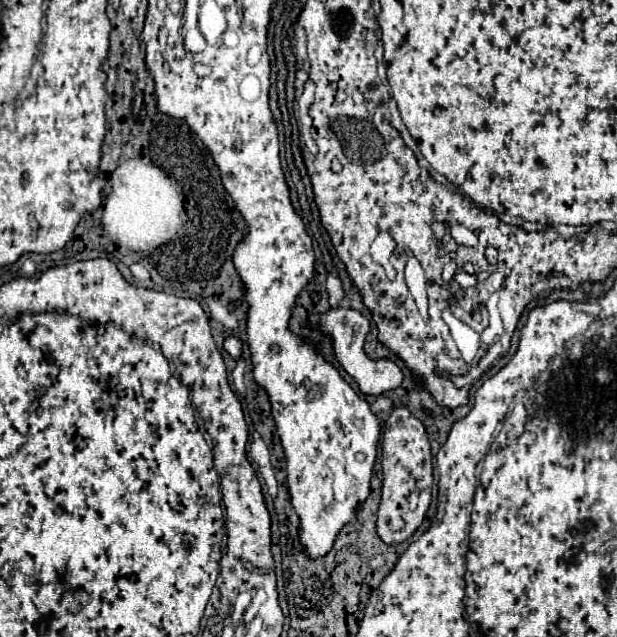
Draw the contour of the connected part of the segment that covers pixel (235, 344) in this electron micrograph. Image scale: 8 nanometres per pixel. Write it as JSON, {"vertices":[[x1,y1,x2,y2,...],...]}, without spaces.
{"vertices":[[229,335,229,337,225,339,223,347,225,347,225,351,227,351,227,353,229,353,235,361,239,361,239,359,241,359,241,353,243,353,243,343,241,343,241,339,239,339,237,335]]}

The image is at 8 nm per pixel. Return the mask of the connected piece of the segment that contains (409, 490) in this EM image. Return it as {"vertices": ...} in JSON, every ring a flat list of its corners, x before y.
{"vertices":[[405,407,391,411,385,421,383,441,381,441,381,469,383,469,383,487,381,503,377,511,377,533,383,543,401,543,409,539,417,527,423,523,425,513,431,503,433,489,433,457,431,445,425,433,425,425,409,413]]}

